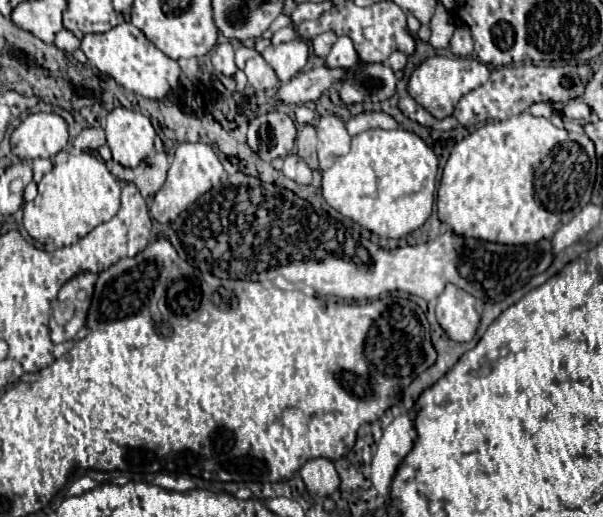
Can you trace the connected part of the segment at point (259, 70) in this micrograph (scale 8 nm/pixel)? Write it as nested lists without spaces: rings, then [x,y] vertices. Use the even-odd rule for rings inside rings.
[[[261,56],[247,60],[245,74],[247,74],[249,86],[253,86],[255,90],[269,90],[269,88],[275,88],[279,84],[275,70]]]

